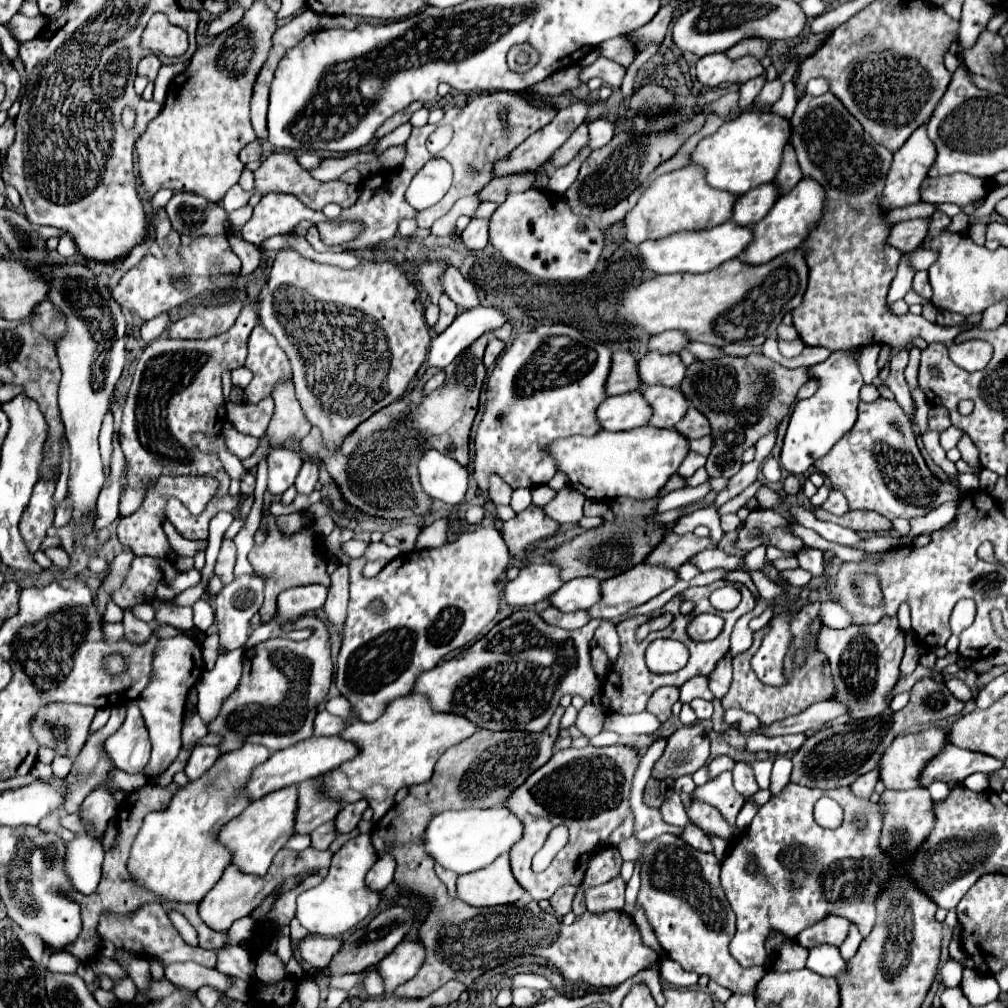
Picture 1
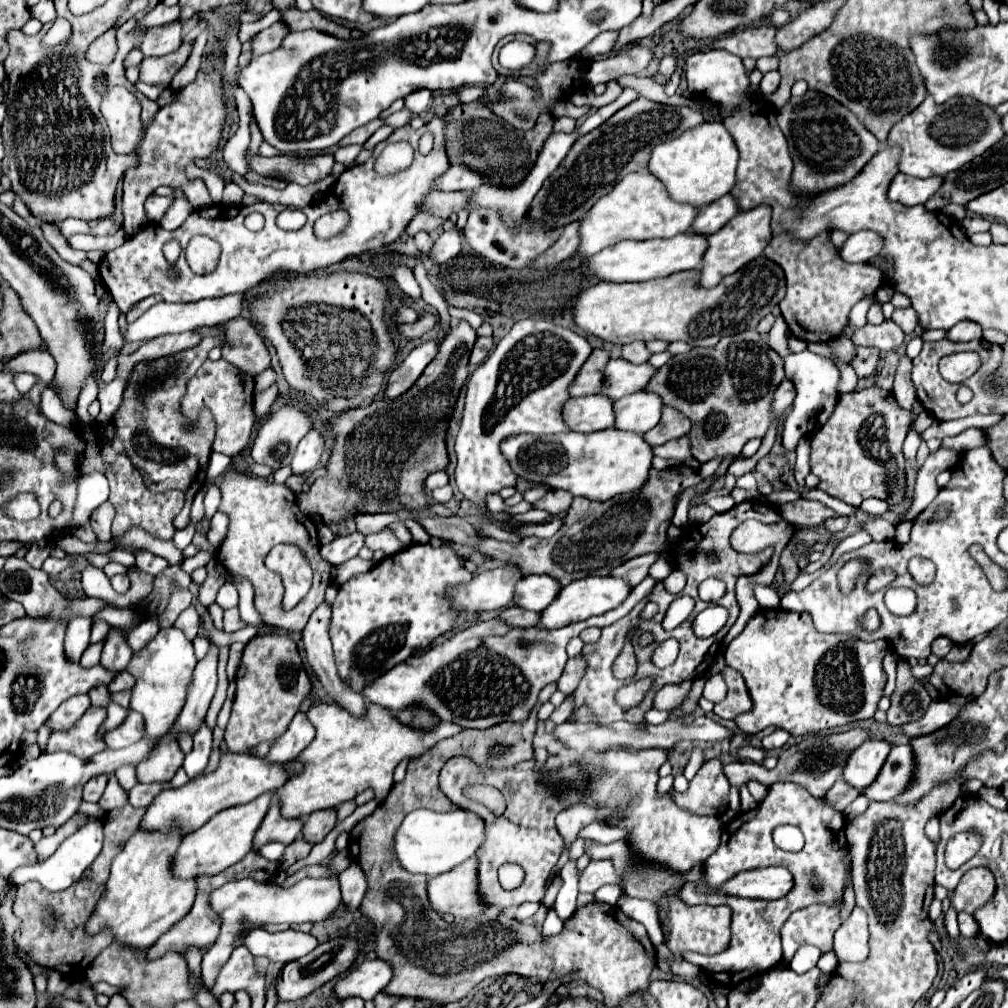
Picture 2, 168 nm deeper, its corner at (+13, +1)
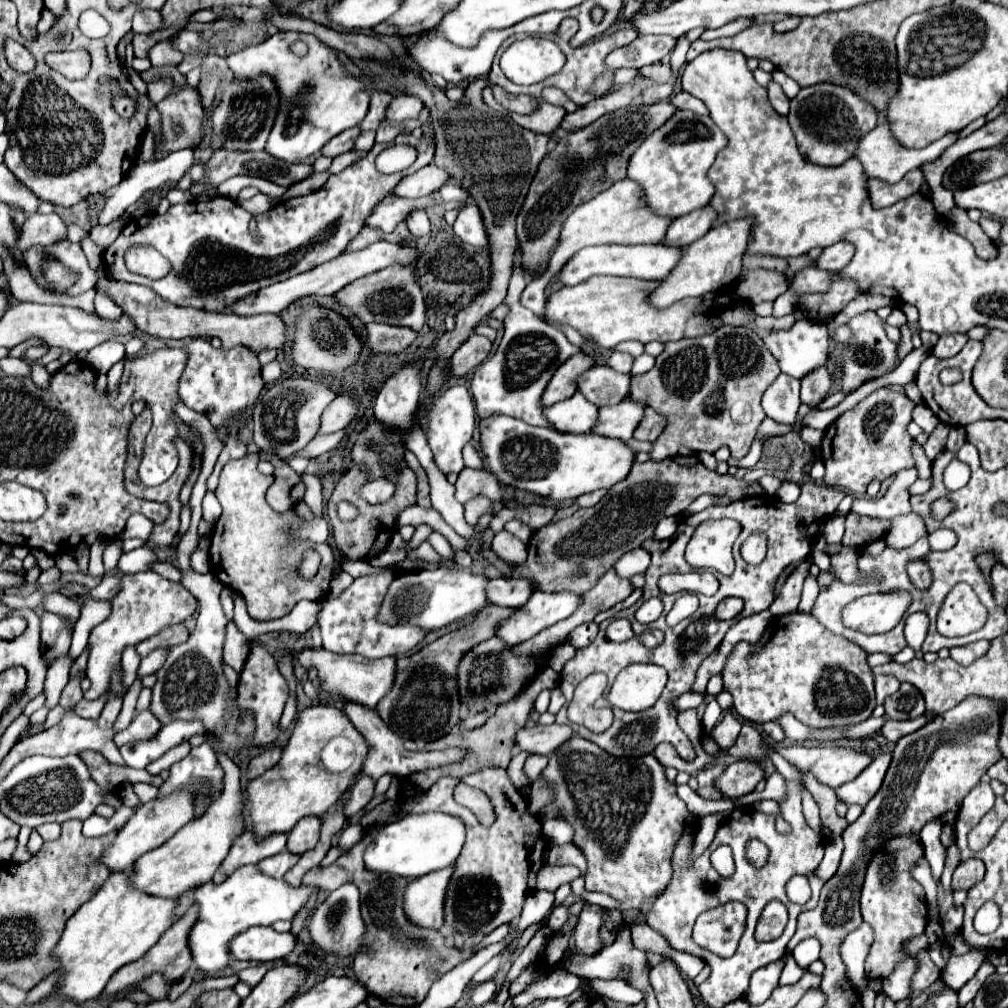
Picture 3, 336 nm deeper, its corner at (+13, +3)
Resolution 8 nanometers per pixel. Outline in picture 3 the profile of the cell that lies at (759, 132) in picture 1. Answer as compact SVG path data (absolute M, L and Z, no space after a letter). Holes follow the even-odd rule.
M677 110L663 126L659 126L659 130L655 130L653 134L649 134L643 144L639 146L639 150L635 150L635 154L629 158L627 164L627 178L633 178L633 182L637 182L645 194L647 206L665 218L679 218L683 214L689 214L697 208L707 206L707 202L711 200L715 188L707 178L707 170L711 168L711 164L715 162L717 152L727 144L727 138L723 136L723 132L715 126L715 122L709 116L699 116L693 114L689 110Z

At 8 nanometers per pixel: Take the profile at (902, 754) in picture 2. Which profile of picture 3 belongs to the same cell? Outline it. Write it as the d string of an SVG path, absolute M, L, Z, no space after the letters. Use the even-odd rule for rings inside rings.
M887 752L879 754L855 780L851 780L835 790L837 798L847 806L851 806L851 804L865 806L879 790L889 762L891 762L891 754L887 754Z

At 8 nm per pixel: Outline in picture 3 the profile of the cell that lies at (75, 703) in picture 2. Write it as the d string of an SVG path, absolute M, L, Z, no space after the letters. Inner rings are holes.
M137 572L125 574L119 582L117 594L111 598L111 614L107 620L99 622L89 636L89 659L87 678L91 680L91 688L83 694L89 700L99 698L109 690L111 674L121 664L121 654L127 646L135 646L157 632L185 622L197 608L197 600L183 586L177 586L157 572Z

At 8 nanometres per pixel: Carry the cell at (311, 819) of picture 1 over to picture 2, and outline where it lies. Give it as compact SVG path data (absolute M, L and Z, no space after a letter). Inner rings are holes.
M273 796L269 812L267 812L261 828L255 834L253 846L255 846L255 850L259 850L267 842L291 844L301 834L301 830L303 830L303 820L301 818L287 820L285 816L281 816L281 812L279 812L279 798Z

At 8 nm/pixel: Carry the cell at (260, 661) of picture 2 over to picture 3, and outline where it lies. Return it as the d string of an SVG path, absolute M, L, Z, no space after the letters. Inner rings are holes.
M255 646L251 648L249 652L249 658L247 658L247 664L239 676L239 686L237 686L237 704L239 708L243 710L253 710L255 712L255 722L257 722L257 730L255 730L255 736L253 736L253 742L255 746L265 746L265 744L271 744L277 740L279 736L279 730L277 730L277 724L281 720L281 714L283 714L283 706L285 706L285 700L289 696L289 684L287 680L281 676L277 664L275 664L275 658L261 646Z

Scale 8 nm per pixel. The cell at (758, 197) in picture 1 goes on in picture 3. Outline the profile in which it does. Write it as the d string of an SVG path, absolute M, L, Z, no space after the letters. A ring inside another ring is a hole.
M711 206L699 208L683 218L675 218L665 234L665 244L667 246L677 246L685 248L691 242L699 240L707 230L711 230L715 224L715 210Z

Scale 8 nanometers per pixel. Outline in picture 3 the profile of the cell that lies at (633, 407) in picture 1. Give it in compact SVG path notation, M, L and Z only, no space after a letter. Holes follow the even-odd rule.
M573 394L563 402L545 408L547 424L563 434L585 434L591 432L597 422L599 408L583 398L583 394Z

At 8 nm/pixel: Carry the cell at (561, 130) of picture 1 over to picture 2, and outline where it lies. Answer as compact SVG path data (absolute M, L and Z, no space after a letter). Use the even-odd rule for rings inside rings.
M463 164L451 166L437 180L437 186L443 192L449 192L449 190L475 190L483 184L487 184L487 180L483 180L483 176L479 176L479 172L471 172L471 168L463 168Z

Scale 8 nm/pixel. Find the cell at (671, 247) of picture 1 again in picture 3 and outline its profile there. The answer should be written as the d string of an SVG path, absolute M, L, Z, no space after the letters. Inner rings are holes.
M663 244L589 246L589 248L579 250L579 254L575 254L573 258L569 258L569 262L559 272L559 282L563 286L575 286L591 276L597 276L597 274L631 276L631 278L639 278L639 280L663 280L673 270L673 266L679 262L679 256L681 256L679 248L671 248L671 246L663 246Z

